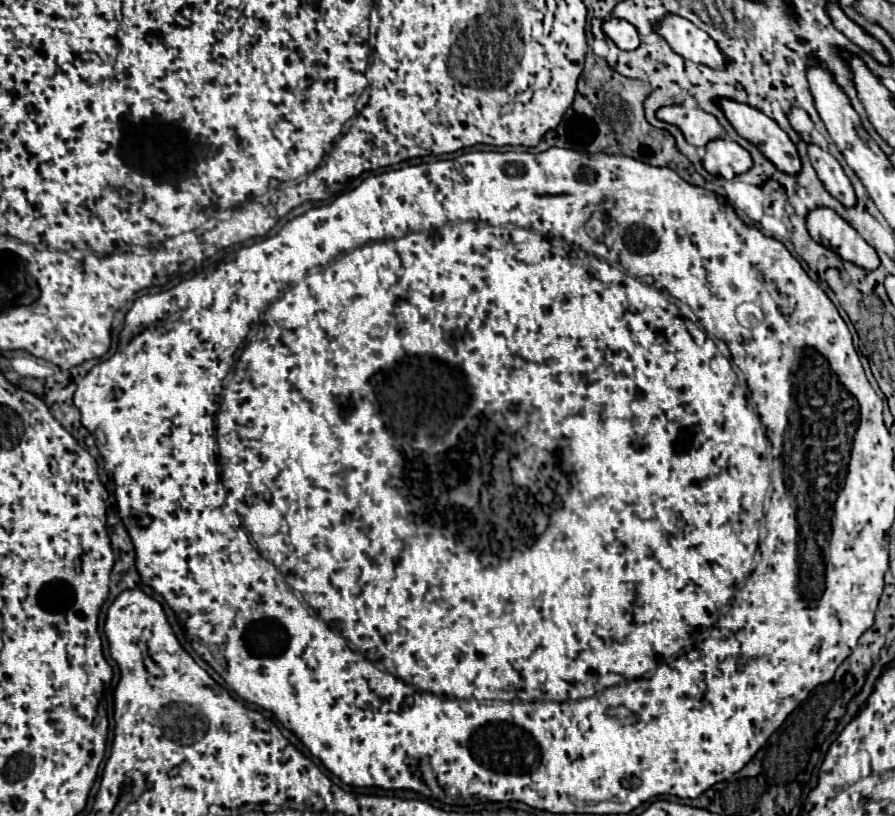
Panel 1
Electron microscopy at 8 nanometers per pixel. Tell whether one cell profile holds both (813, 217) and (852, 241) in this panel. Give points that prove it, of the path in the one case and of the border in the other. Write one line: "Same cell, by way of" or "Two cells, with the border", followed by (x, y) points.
Same cell, by way of (847, 229)

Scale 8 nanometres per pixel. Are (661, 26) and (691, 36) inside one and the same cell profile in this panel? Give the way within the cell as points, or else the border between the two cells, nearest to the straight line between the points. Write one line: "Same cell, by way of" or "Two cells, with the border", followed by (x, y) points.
Same cell, by way of (690, 38)

